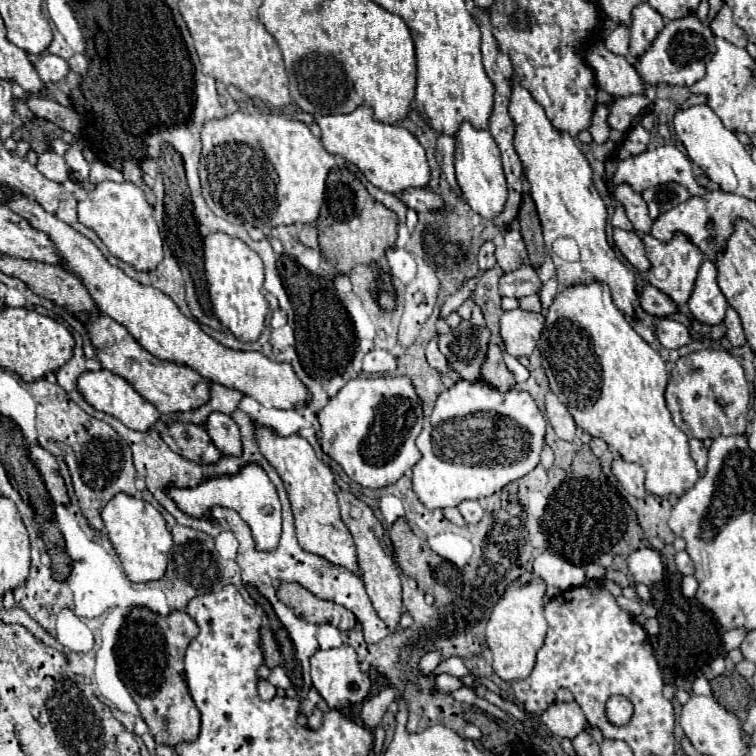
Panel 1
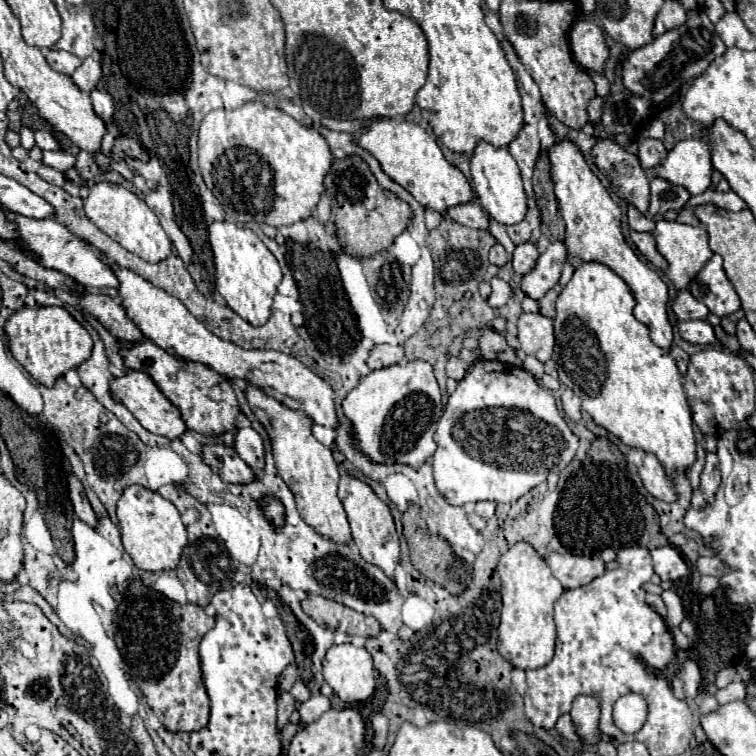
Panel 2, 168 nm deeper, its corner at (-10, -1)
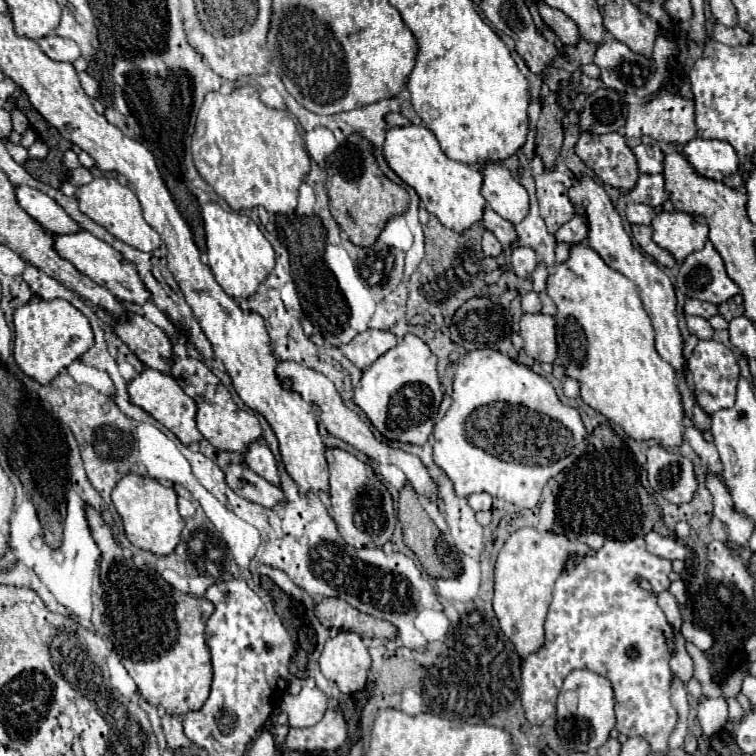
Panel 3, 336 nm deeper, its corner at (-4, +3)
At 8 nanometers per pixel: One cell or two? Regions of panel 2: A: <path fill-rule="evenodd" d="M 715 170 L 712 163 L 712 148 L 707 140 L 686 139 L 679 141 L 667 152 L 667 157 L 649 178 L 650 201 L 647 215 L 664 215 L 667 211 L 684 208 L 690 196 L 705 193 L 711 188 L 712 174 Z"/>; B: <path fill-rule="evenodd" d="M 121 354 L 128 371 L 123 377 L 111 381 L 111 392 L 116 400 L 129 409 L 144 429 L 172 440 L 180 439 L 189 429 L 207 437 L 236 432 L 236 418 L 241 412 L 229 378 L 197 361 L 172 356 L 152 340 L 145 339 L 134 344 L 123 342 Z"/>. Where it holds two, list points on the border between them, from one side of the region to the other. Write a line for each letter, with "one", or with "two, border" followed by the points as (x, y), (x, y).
A: two, border (653, 174), (682, 186), (691, 195)
B: two, border (128, 371), (134, 369), (145, 372), (179, 410), (188, 429)

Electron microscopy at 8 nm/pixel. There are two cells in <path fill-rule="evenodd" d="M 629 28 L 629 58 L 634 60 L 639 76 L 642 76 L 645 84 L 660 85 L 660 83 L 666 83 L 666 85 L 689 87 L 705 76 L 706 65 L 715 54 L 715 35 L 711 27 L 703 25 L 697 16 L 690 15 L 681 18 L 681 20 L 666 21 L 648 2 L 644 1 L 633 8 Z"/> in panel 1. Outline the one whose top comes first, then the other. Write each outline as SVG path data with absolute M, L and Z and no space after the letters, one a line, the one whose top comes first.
M646 1L638 4L631 12L629 58L637 60L652 46L654 39L665 26L666 19L658 14Z
M690 15L681 20L666 21L652 46L644 55L634 60L639 76L647 85L671 84L679 87L689 87L705 76L706 65L715 54L715 35L711 27L706 27L702 21Z

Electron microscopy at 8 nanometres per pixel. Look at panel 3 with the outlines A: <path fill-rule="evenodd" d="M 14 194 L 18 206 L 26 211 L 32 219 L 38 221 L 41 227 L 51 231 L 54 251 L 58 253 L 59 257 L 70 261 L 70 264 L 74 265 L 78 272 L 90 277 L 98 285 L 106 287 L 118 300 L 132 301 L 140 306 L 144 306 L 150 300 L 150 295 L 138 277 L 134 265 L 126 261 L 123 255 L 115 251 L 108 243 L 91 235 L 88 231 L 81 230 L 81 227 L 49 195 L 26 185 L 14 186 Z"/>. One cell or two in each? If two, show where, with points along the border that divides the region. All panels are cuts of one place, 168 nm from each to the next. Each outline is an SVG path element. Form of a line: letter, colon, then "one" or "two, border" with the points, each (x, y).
A: two, border (80, 230), (66, 234), (53, 234)

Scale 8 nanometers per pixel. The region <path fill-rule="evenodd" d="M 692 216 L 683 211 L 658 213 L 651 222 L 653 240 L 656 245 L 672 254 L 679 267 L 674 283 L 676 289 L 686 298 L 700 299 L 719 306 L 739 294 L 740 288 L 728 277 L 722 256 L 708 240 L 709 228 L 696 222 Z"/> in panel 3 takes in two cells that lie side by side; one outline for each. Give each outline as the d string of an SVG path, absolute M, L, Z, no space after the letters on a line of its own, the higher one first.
M662 211L651 222L654 243L671 253L677 266L708 242L709 228L692 216L683 211Z
M710 240L678 267L674 285L686 298L719 306L740 293L738 285L728 277L722 256Z

